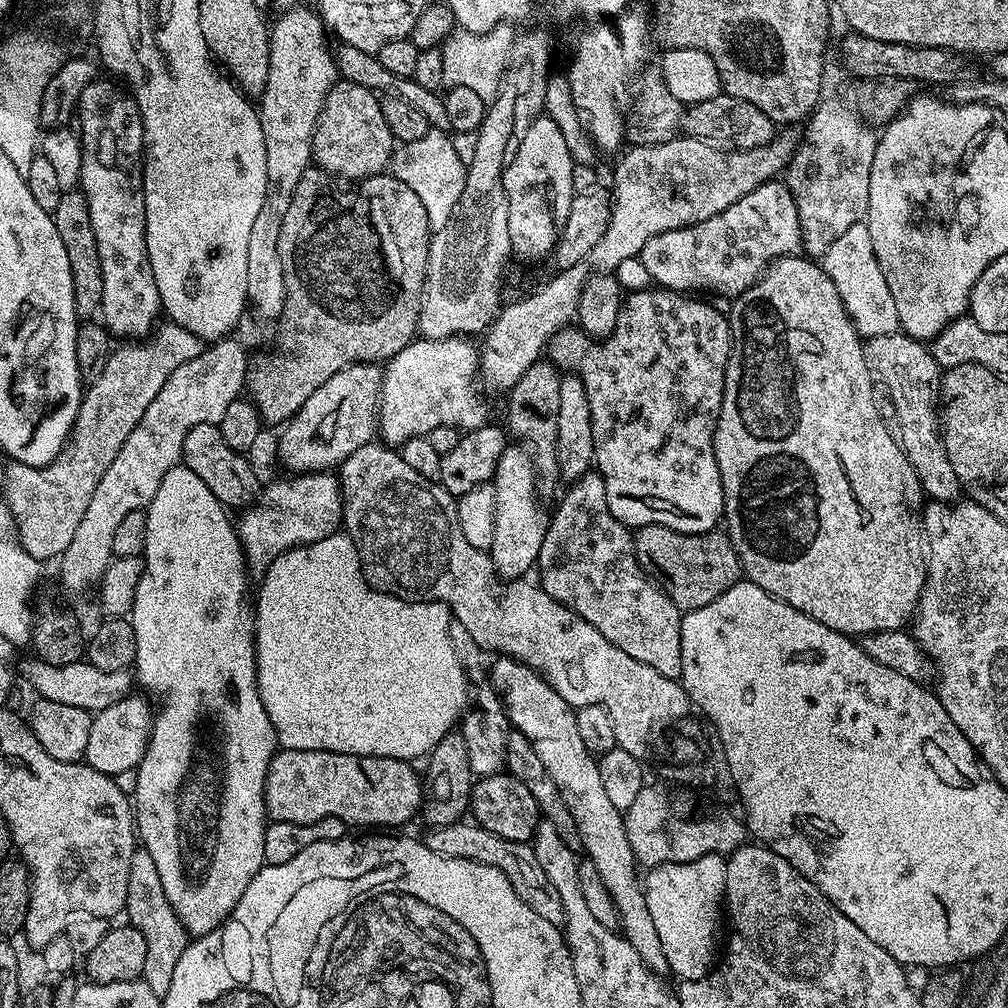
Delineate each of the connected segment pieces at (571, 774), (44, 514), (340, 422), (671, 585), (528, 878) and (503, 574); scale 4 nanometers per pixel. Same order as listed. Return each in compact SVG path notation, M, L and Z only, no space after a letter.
M507 654L501 655L492 664L492 684L496 692L504 696L503 711L508 717L508 723L515 731L520 732L534 746L534 754L542 758L542 766L546 766L546 774L554 778L554 786L562 794L562 802L570 809L574 822L578 822L578 834L582 834L583 855L590 862L594 862L594 870L598 870L602 878L602 886L610 890L612 906L616 909L616 917L620 920L619 931L626 942L638 950L644 965L651 972L664 974L668 972L666 954L662 950L662 942L658 938L658 930L654 922L650 922L650 910L646 906L646 898L642 894L641 877L636 877L638 865L636 856L630 850L630 842L626 838L626 826L624 825L624 814L618 810L618 806L610 803L610 798L602 786L602 774L597 757L586 748L576 725L576 712L571 704L565 700L548 684L548 681L531 664L524 664Z
M171 322L157 323L149 335L135 342L124 342L121 345L121 348L113 347L109 351L106 366L89 383L92 385L87 385L76 415L76 425L72 427L72 435L69 436L68 443L49 464L41 467L44 474L36 474L34 518L26 518L30 504L22 508L22 528L14 528L14 532L20 545L35 560L47 562L53 559L52 561L55 561L64 555L66 546L70 546L74 533L78 531L78 522L82 522L82 514L86 514L86 506L90 506L90 498L94 498L94 490L98 490L98 482L102 482L102 474L106 474L106 470L110 470L110 462L118 458L118 450L122 450L126 438L130 438L142 414L146 414L146 406L150 406L150 402L158 398L158 390L162 390L166 378L170 378L170 374L174 374L178 366L190 362L190 358L198 358L198 354L202 354L206 347L205 341L190 334L190 330Z
M352 364L349 368L338 370L334 378L322 382L310 398L296 411L295 416L283 425L280 436L280 460L292 474L326 472L339 469L341 462L350 458L354 450L373 443L378 432L378 409L380 406L380 364Z
M647 524L635 529L634 550L644 575L672 599L681 613L710 606L714 598L730 590L730 586L740 583L742 579L738 554L728 535L720 530L686 534L666 526Z
M464 818L450 826L431 829L427 834L429 836L423 837L422 843L430 850L434 850L434 854L442 854L446 858L462 858L470 862L500 868L502 874L510 878L518 898L526 901L534 910L534 914L542 914L542 918L546 918L546 922L551 924L563 925L562 898L558 898L558 890L550 886L546 874L542 871L542 866L538 866L538 858L534 858L531 843L498 838L498 834L490 834L490 830L486 830L481 824L469 822Z
M512 442L505 447L502 458L498 458L498 466L491 481L494 490L494 542L490 549L492 567L495 568L497 577L505 581L519 580L529 575L528 571L537 567L542 538L548 529L546 516L540 513L541 501L536 494L536 473L532 470L532 457L528 455L527 448L519 443Z

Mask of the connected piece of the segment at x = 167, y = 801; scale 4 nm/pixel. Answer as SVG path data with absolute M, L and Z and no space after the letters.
M183 466L171 468L166 474L166 478L162 482L162 486L158 486L158 494L154 494L154 498L149 502L146 509L148 517L146 518L146 542L144 543L144 551L142 559L144 562L144 573L138 582L138 590L134 598L134 606L130 613L132 629L134 630L134 642L136 643L136 663L134 665L134 680L137 685L140 684L145 688L143 691L157 692L158 695L164 696L164 701L157 707L154 712L152 722L152 735L148 737L148 749L144 752L144 757L135 769L136 773L136 790L134 793L134 823L138 829L139 843L150 854L150 858L154 858L154 866L158 866L158 878L162 878L162 890L166 890L166 898L170 902L170 906L174 906L174 914L178 914L178 918L182 922L182 926L188 931L189 937L199 938L216 931L229 916L232 915L234 906L238 906L238 898L242 898L242 894L246 894L246 886L250 886L250 878L254 878L254 874L258 874L258 870L263 868L264 855L262 854L262 838L264 837L264 829L266 827L266 813L264 811L264 783L266 782L266 774L268 773L268 764L278 751L278 741L276 731L270 722L270 718L266 714L266 710L262 706L262 698L258 694L258 686L256 685L256 622L253 613L244 605L244 595L248 592L249 573L246 571L244 563L244 549L240 546L240 537L237 529L228 521L229 513L226 511L225 505L221 504L218 498L214 498L214 494L210 494L210 486L206 486L206 482L202 482L202 478L198 478L198 474L194 474L194 470Z

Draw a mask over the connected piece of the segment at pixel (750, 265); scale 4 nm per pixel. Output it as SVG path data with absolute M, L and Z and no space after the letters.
M774 179L750 190L750 194L738 198L734 206L722 210L722 214L714 214L714 218L706 218L706 222L654 234L654 238L650 238L646 246L642 246L639 258L642 266L646 266L649 281L656 283L657 280L661 289L684 294L689 291L687 288L713 288L720 296L735 298L741 296L773 260L780 256L795 256L801 248L794 198L787 183Z

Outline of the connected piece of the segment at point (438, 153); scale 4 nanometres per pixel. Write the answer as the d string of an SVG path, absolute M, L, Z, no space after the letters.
M430 128L420 140L397 147L390 161L390 172L414 190L426 206L428 227L432 232L442 230L442 226L450 222L450 214L465 189L467 165L456 154L452 139L445 131Z

